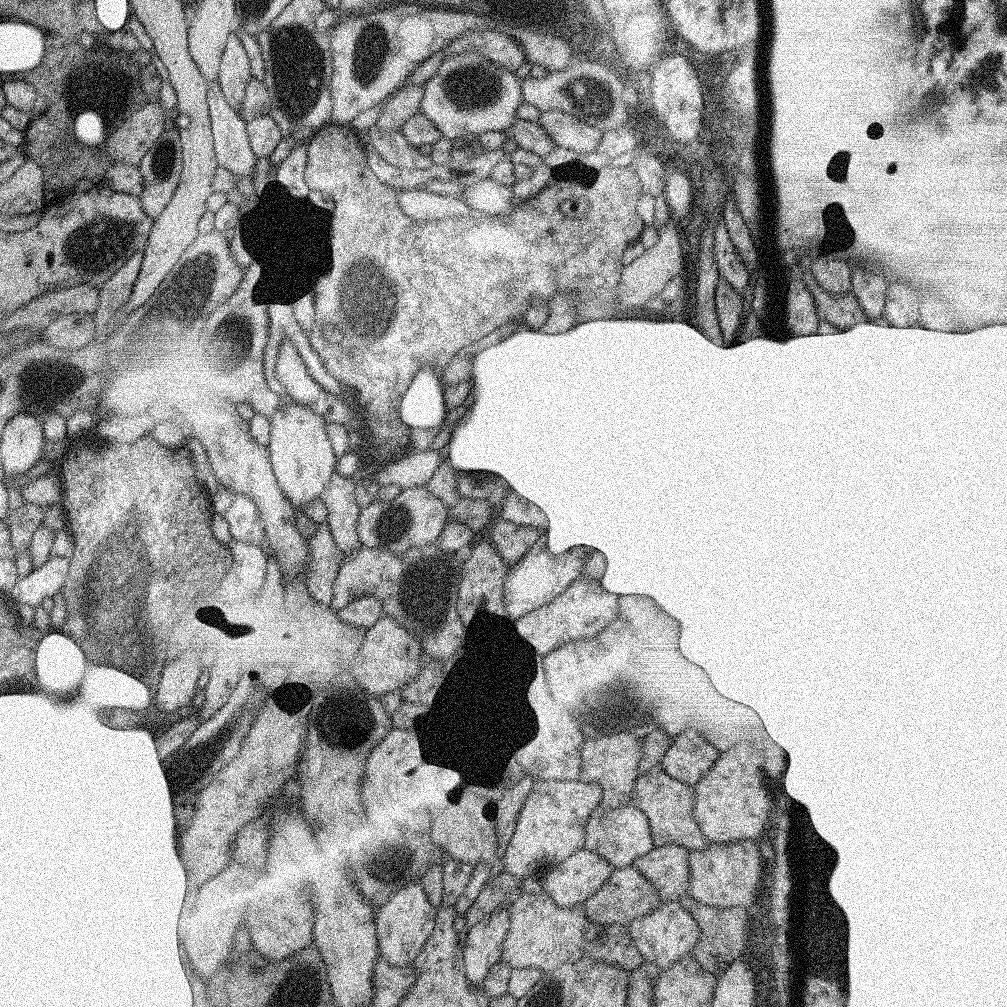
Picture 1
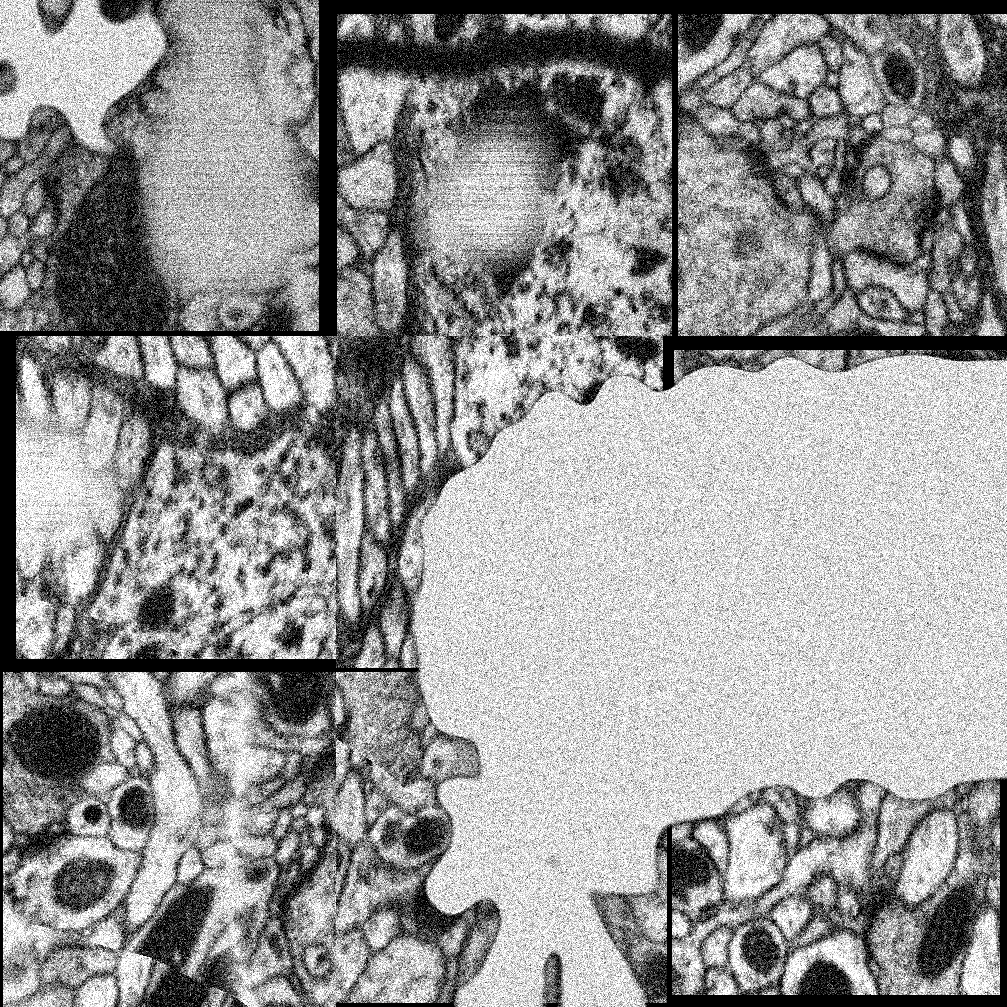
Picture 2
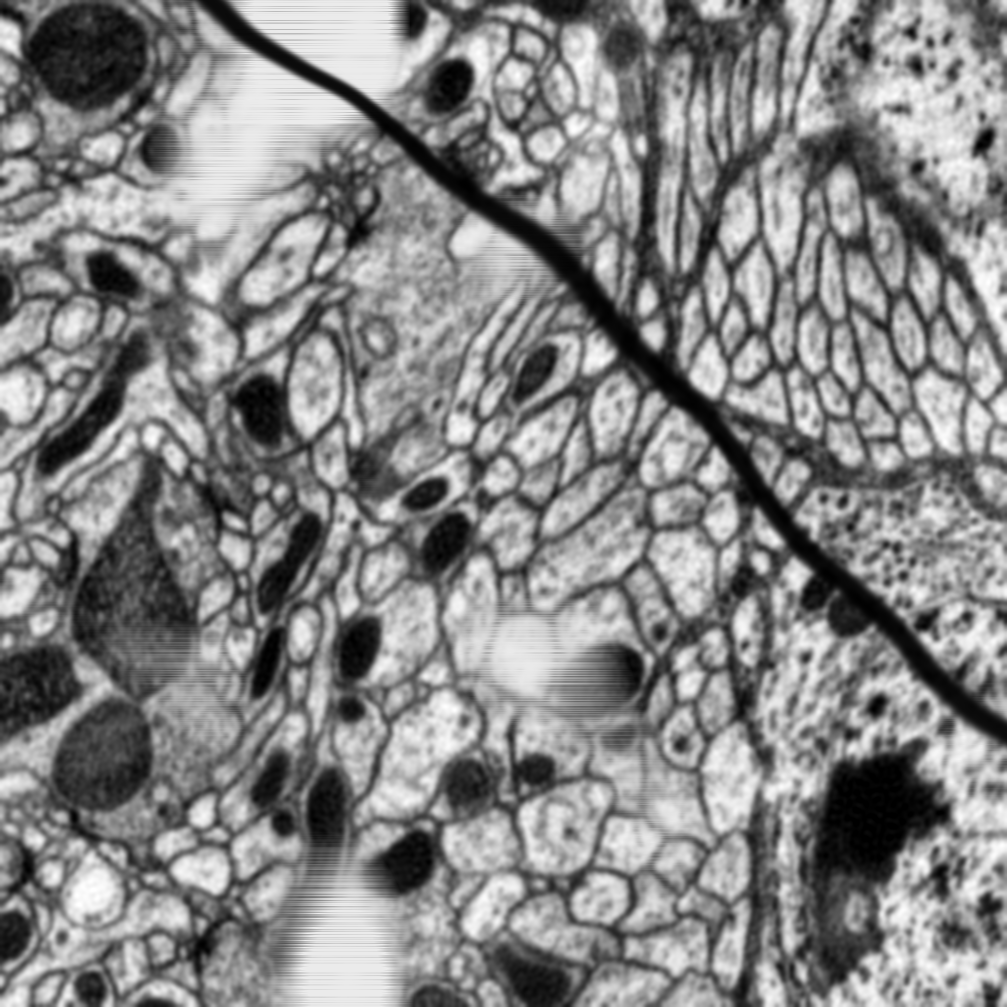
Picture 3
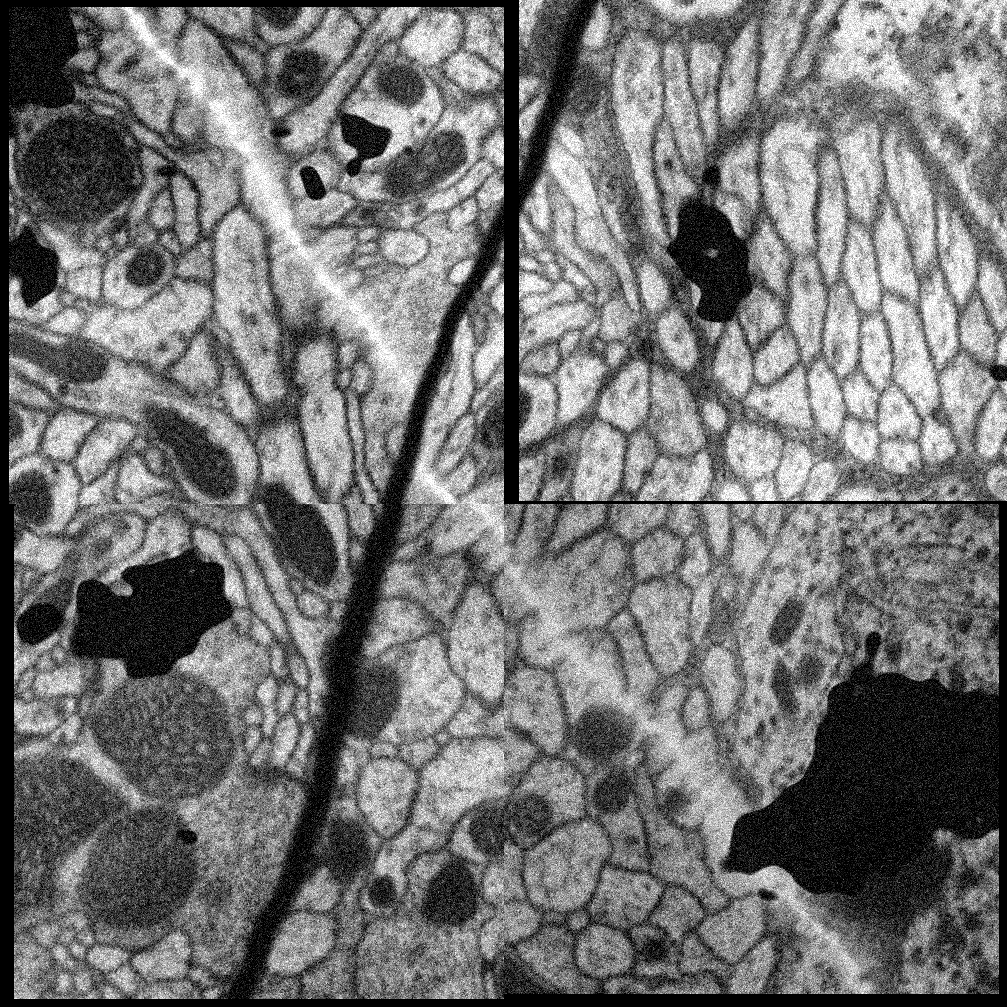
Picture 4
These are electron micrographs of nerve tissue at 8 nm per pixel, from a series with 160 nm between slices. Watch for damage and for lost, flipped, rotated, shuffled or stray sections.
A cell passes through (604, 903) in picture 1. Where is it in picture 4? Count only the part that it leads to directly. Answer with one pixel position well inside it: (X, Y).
(658, 954)

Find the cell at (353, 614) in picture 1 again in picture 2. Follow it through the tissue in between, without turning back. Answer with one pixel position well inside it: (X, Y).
(386, 925)

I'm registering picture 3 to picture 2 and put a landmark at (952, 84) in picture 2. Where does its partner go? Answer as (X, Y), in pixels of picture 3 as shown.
(649, 85)

